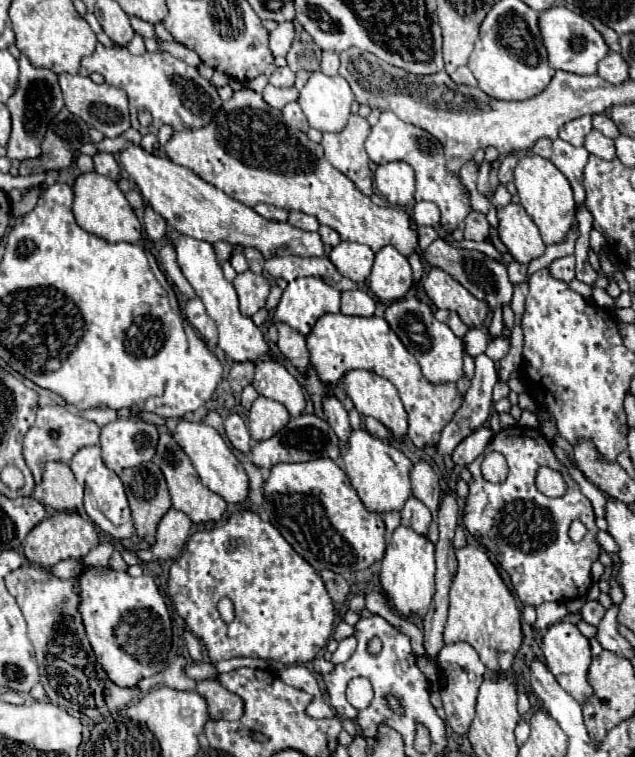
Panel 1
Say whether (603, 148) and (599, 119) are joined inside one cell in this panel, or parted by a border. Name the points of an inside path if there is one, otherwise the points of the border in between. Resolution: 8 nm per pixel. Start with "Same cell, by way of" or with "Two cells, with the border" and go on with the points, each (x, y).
Two cells, with the border (593, 129), (599, 130), (600, 132), (602, 132), (602, 134), (604, 134), (604, 136), (607, 136), (608, 138), (615, 139)

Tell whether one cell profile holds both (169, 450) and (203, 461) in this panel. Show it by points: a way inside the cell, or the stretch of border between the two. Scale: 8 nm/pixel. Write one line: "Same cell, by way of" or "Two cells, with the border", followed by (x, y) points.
Two cells, with the border (172, 433), (174, 440), (176, 440), (180, 448), (186, 453), (186, 456), (192, 461), (198, 476), (200, 476), (200, 480), (212, 492), (222, 496)

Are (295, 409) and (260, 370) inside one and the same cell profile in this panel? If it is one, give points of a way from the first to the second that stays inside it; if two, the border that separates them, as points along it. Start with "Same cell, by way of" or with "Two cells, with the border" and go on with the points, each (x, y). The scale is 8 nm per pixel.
Same cell, by way of (284, 388)

